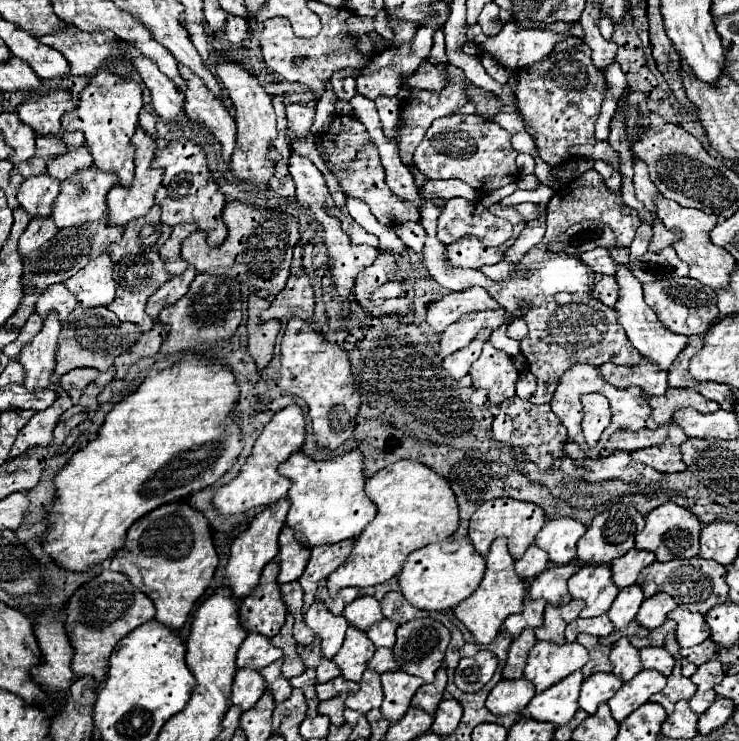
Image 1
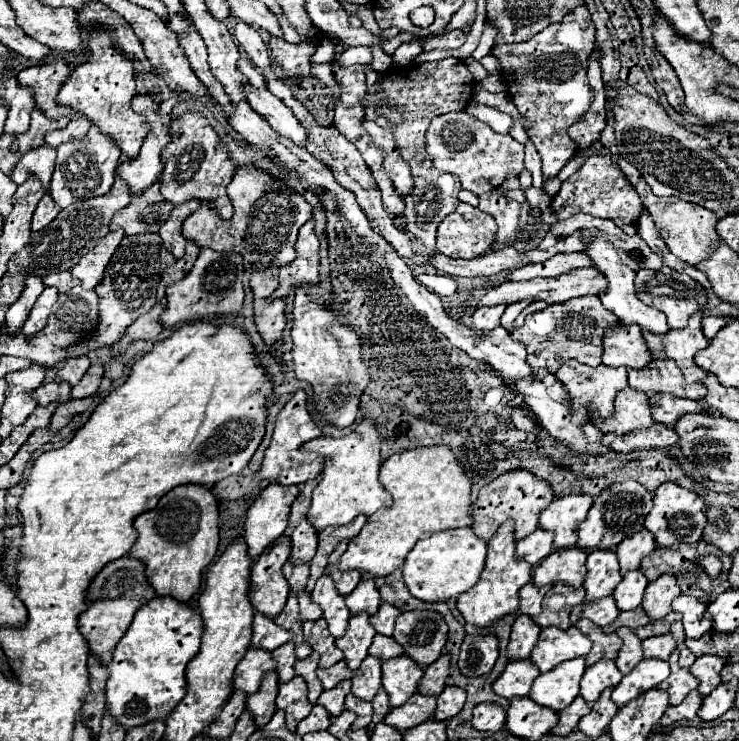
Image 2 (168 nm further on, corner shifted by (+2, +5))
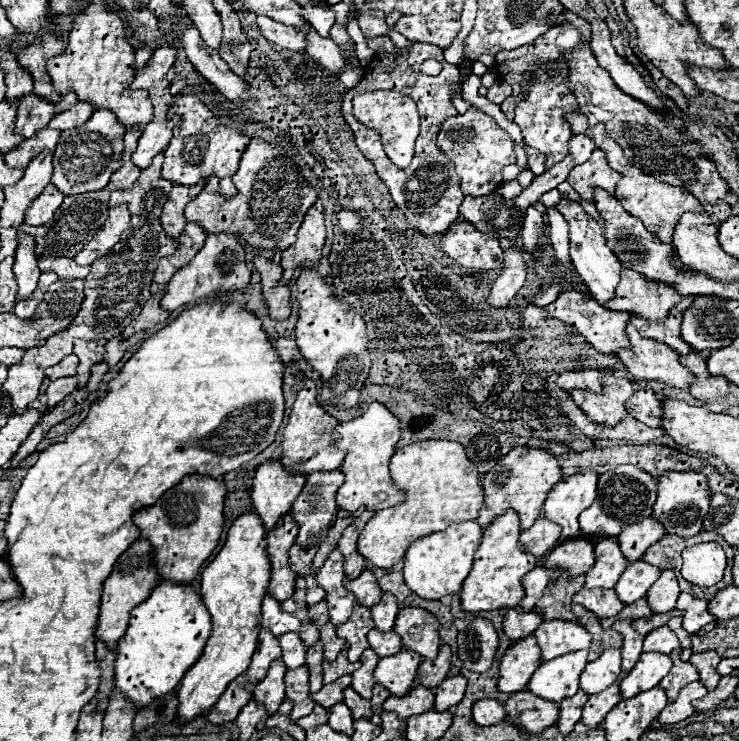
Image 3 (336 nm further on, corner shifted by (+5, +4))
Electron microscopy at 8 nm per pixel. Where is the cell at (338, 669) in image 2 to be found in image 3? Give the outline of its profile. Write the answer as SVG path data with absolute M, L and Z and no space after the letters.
M344 646L344 650L338 654L336 660L332 660L332 662L324 660L324 682L330 684L330 682L334 682L336 678L340 678L344 674L352 674L358 666L360 666L360 662L350 662L346 658L346 646Z

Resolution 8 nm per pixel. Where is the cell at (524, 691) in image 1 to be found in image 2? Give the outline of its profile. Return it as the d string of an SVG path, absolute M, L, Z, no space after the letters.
M529 659L511 661L505 667L505 671L499 675L499 679L493 683L493 693L507 699L529 695L537 675L539 675L539 669L535 669L535 665Z

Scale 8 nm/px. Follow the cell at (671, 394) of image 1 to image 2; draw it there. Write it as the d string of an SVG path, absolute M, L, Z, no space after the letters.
M659 357L653 359L653 363L647 369L629 371L629 385L633 389L639 389L647 395L651 393L669 393L675 397L687 397L687 399L703 399L707 395L707 389L703 383L689 385L675 365L675 361L663 361Z

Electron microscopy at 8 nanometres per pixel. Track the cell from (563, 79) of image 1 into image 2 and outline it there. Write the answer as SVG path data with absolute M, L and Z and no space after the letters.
M577 7L561 23L549 25L547 29L543 29L529 41L493 47L493 55L503 65L503 77L507 79L509 95L511 95L515 107L519 109L519 113L529 119L529 125L531 125L529 139L535 143L535 149L541 155L545 179L555 177L559 173L559 169L565 165L565 149L577 149L577 145L575 145L575 141L571 141L567 129L579 117L583 117L583 111L587 111L593 101L593 93L587 83L587 61L589 61L593 47L595 47L595 27L591 23L587 7Z

